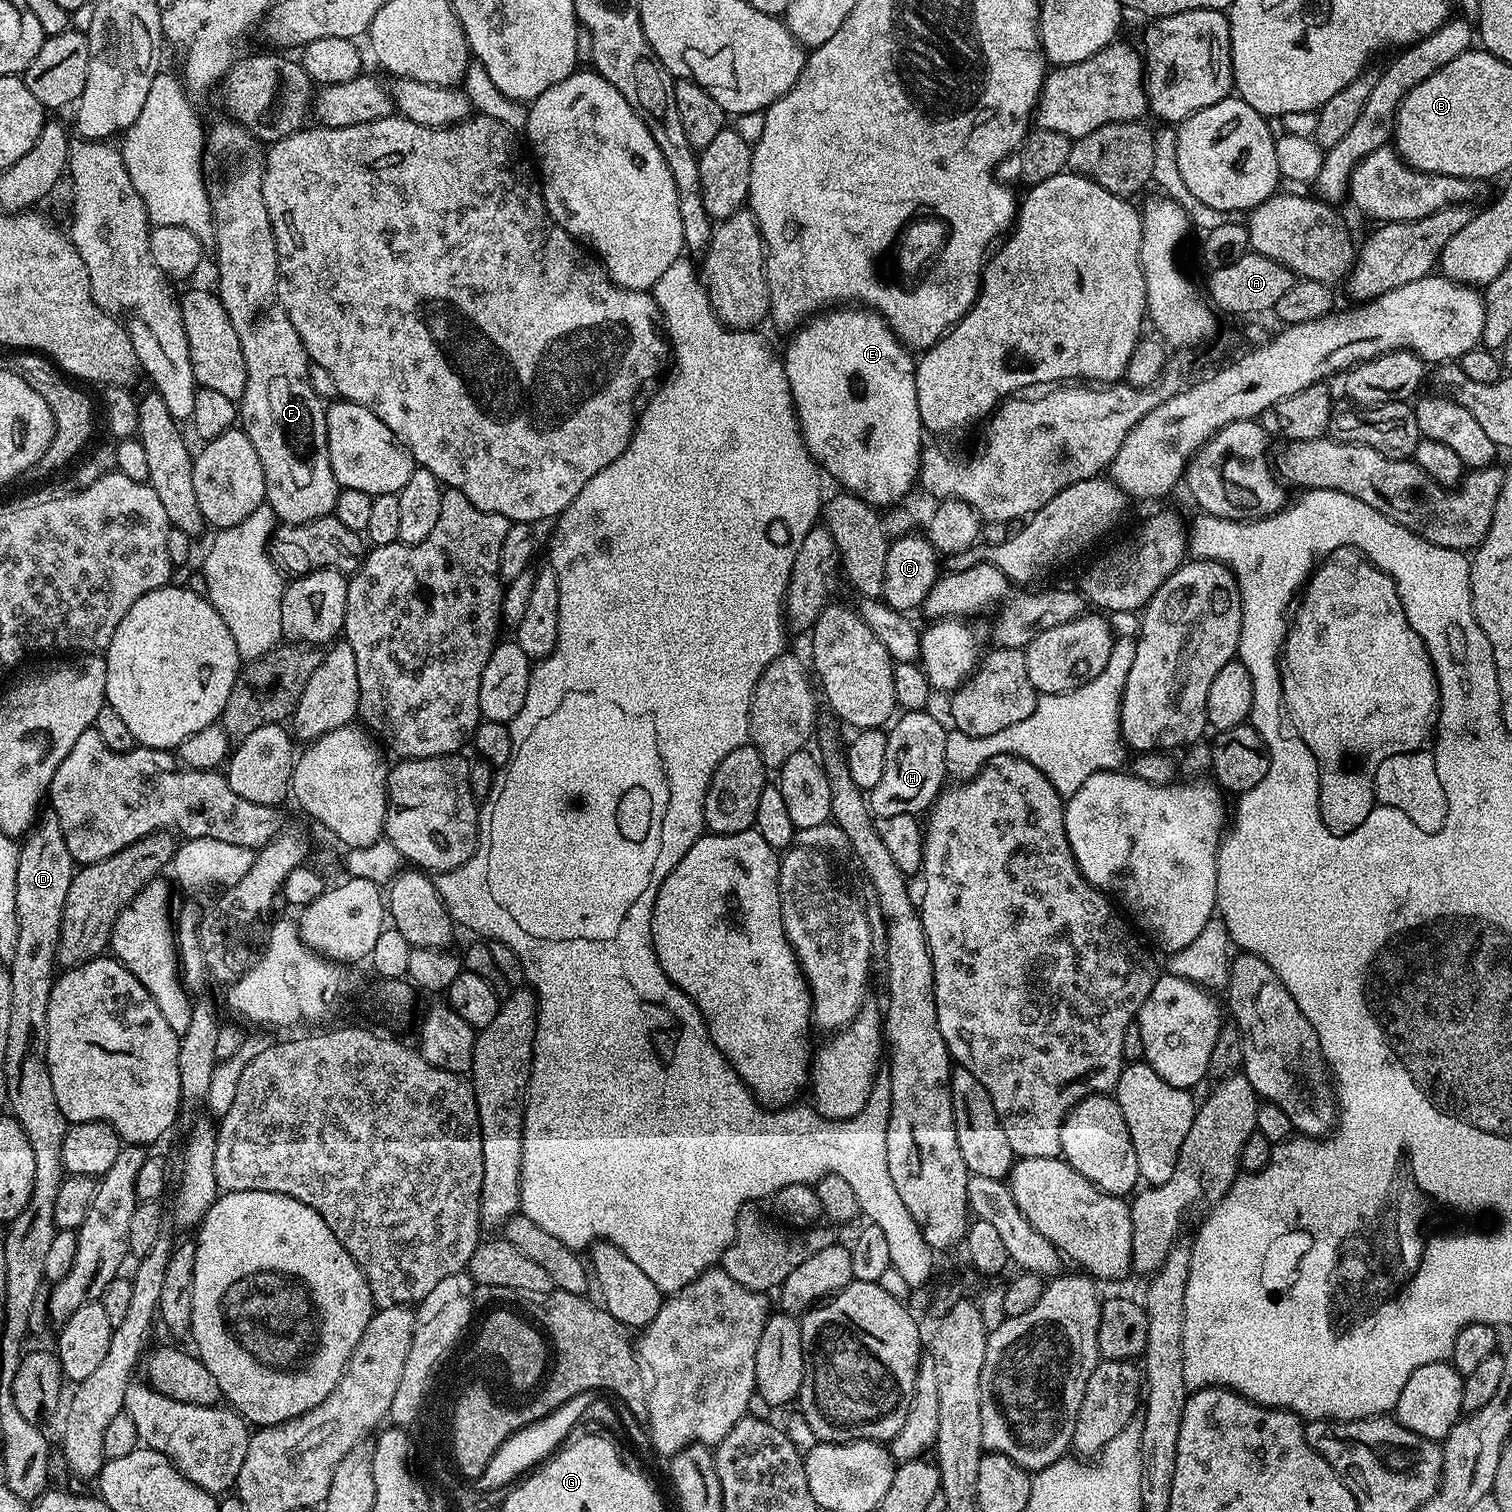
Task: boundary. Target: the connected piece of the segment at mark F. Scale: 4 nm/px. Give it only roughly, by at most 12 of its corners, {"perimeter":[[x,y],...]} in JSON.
{"perimeter":[[207,129],[238,424],[280,524],[333,515],[326,404],[276,293],[265,145]]}

